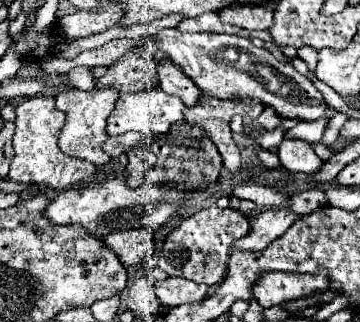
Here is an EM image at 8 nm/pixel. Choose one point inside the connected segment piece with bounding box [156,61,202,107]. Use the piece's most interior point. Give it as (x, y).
(172, 81)

